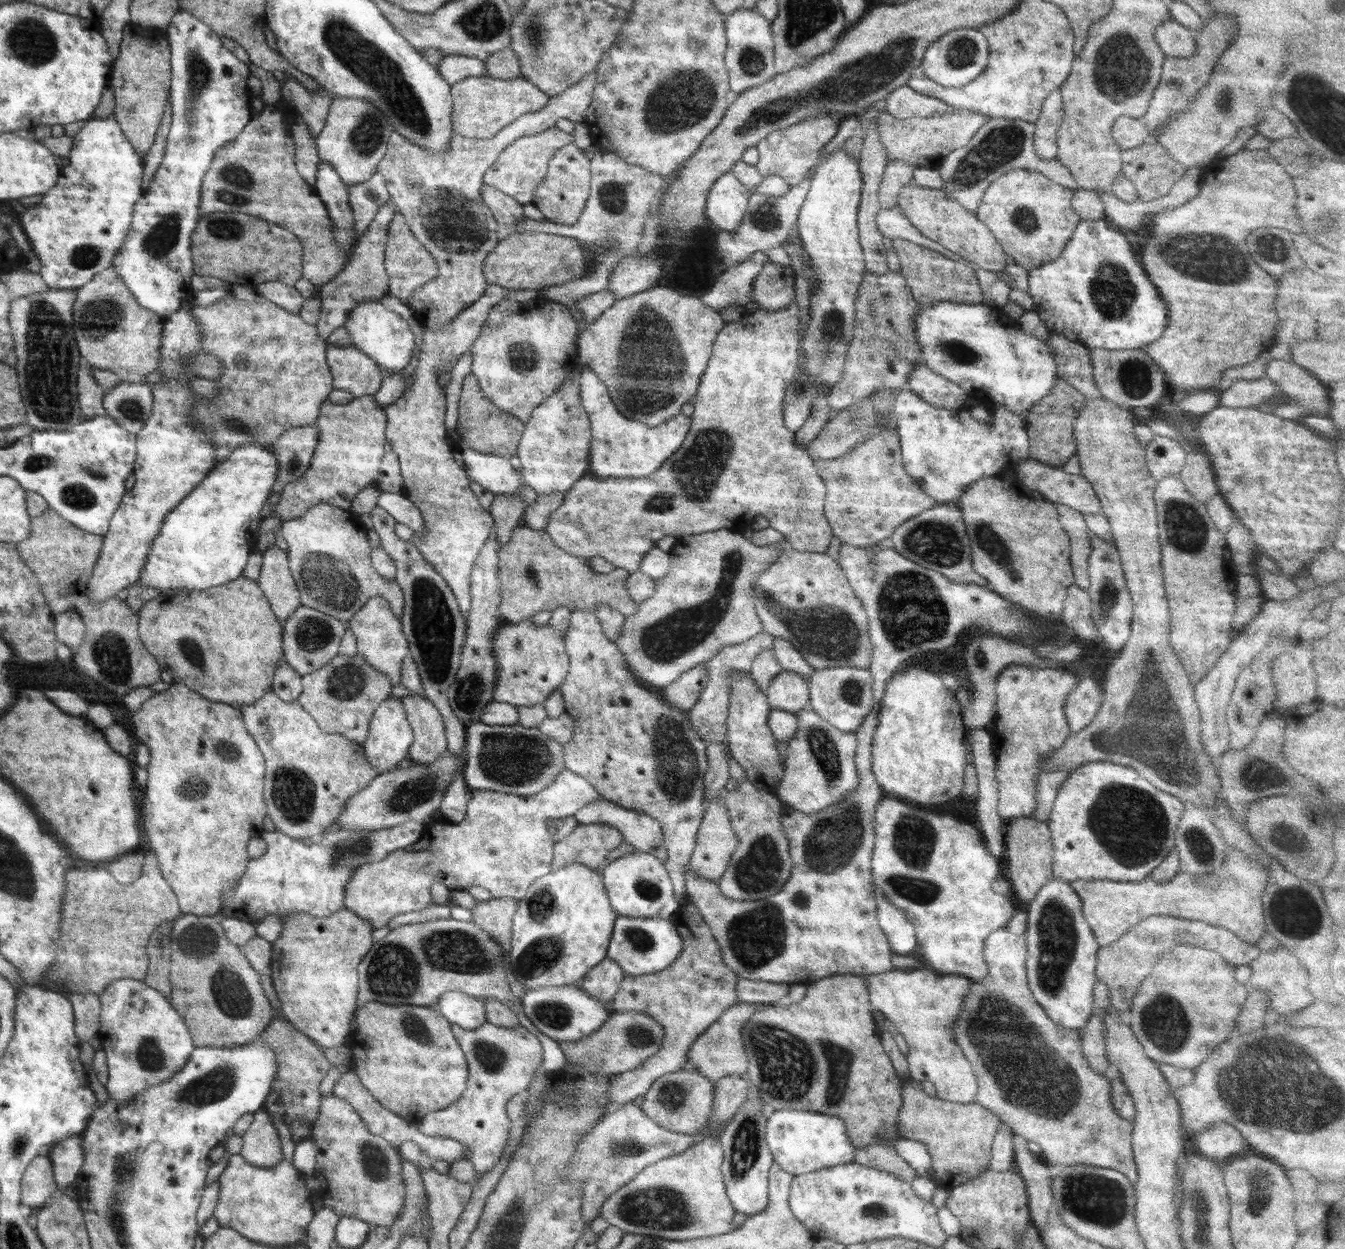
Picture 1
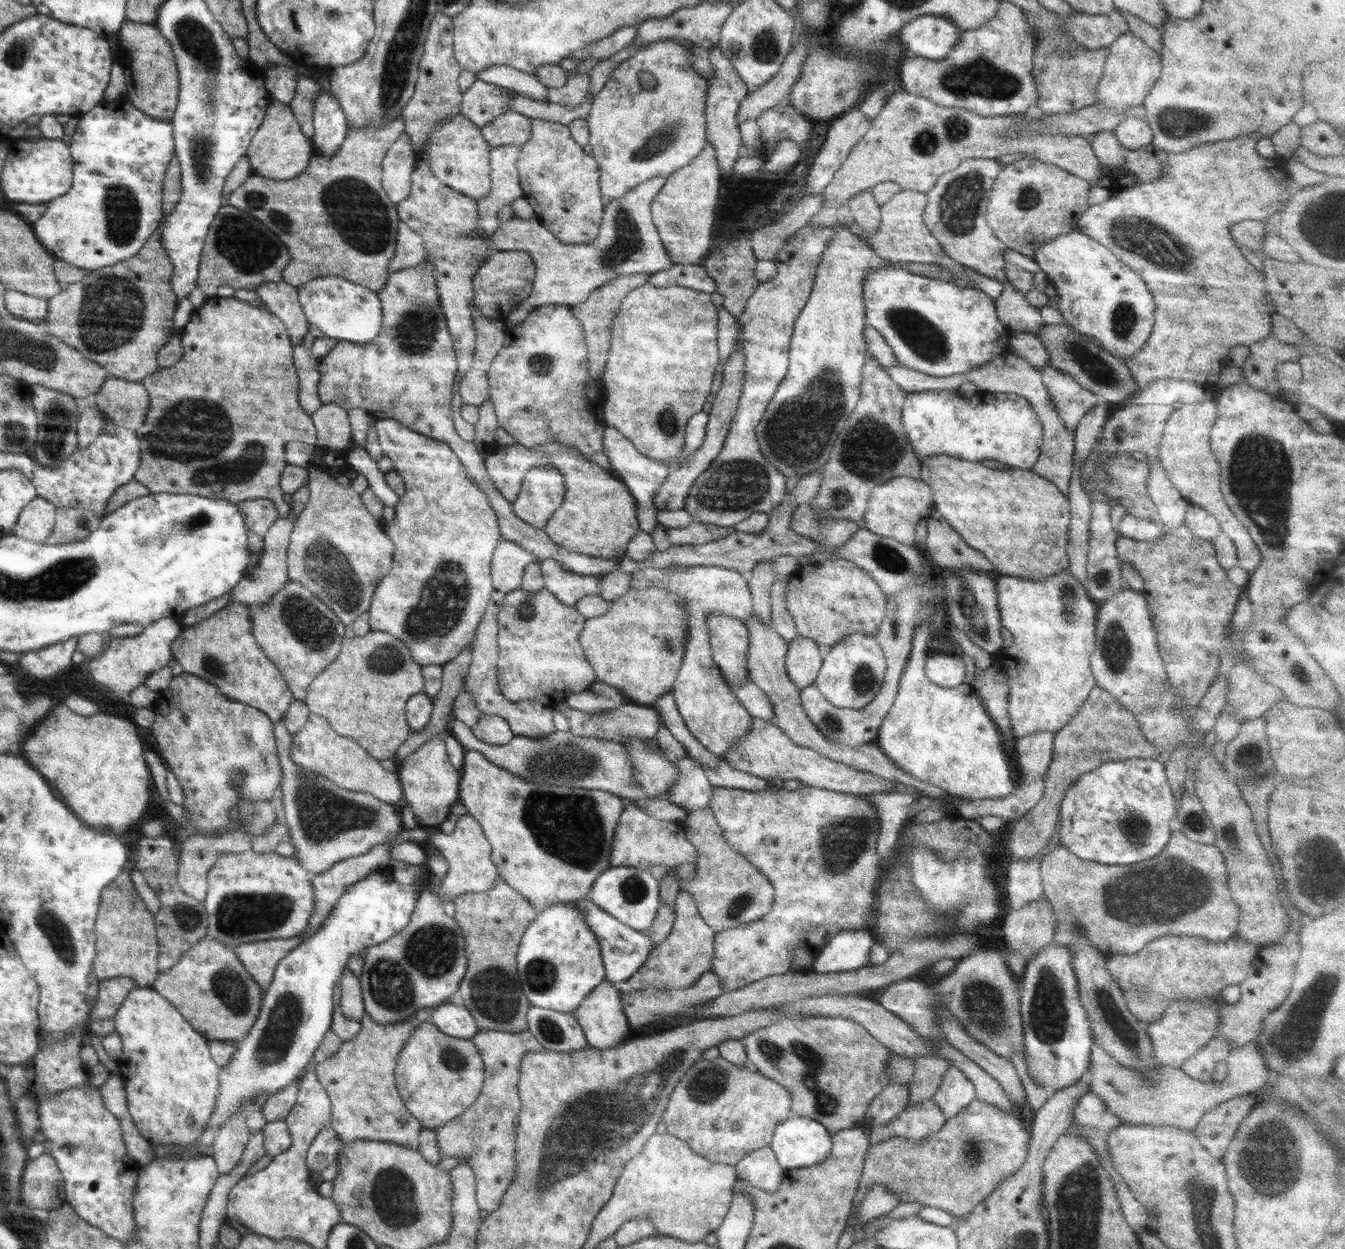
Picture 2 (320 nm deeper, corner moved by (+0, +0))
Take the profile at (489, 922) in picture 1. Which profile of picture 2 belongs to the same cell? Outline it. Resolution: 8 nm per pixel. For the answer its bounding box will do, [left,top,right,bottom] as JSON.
[453,879,538,1033]

